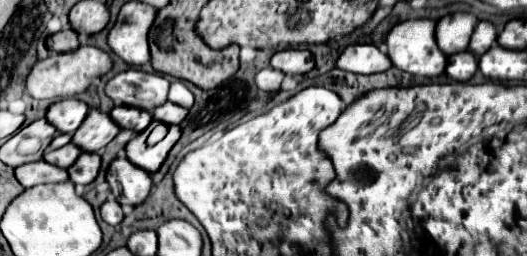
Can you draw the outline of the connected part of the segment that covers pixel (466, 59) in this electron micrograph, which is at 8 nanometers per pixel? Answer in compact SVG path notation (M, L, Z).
M463 51L463 53L455 53L455 57L447 59L447 69L445 73L459 83L467 83L473 73L477 71L477 59L473 57L471 51Z

